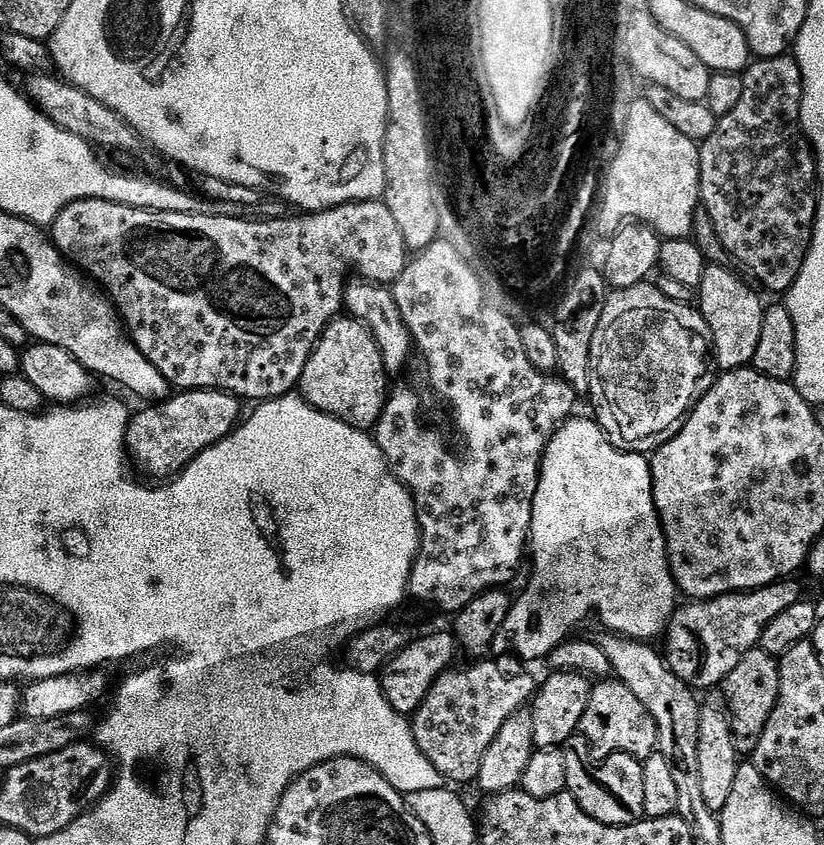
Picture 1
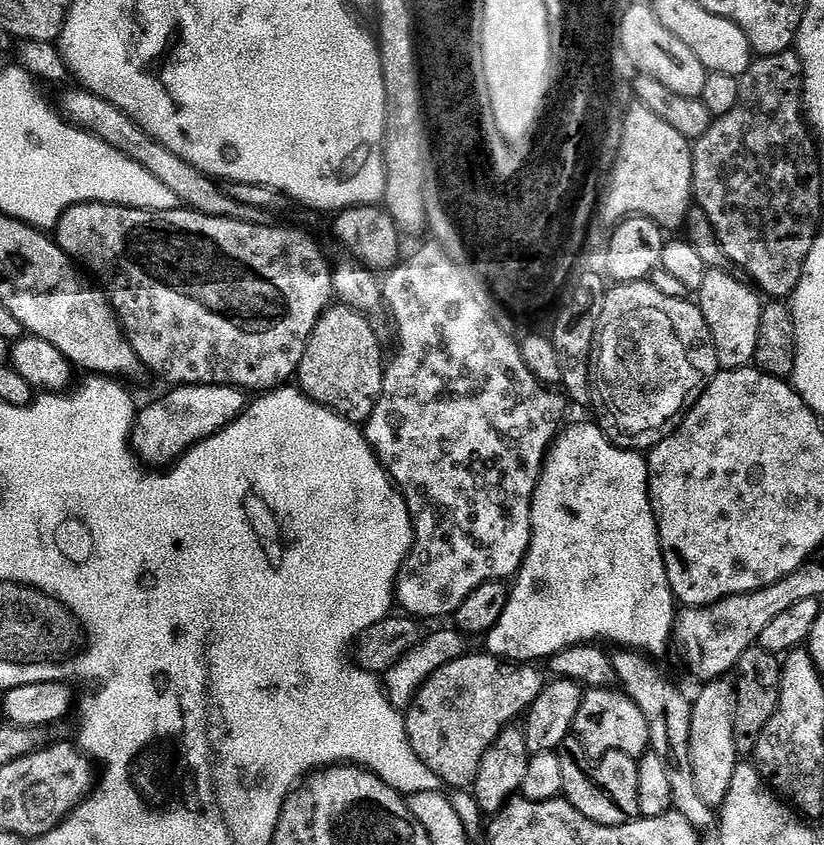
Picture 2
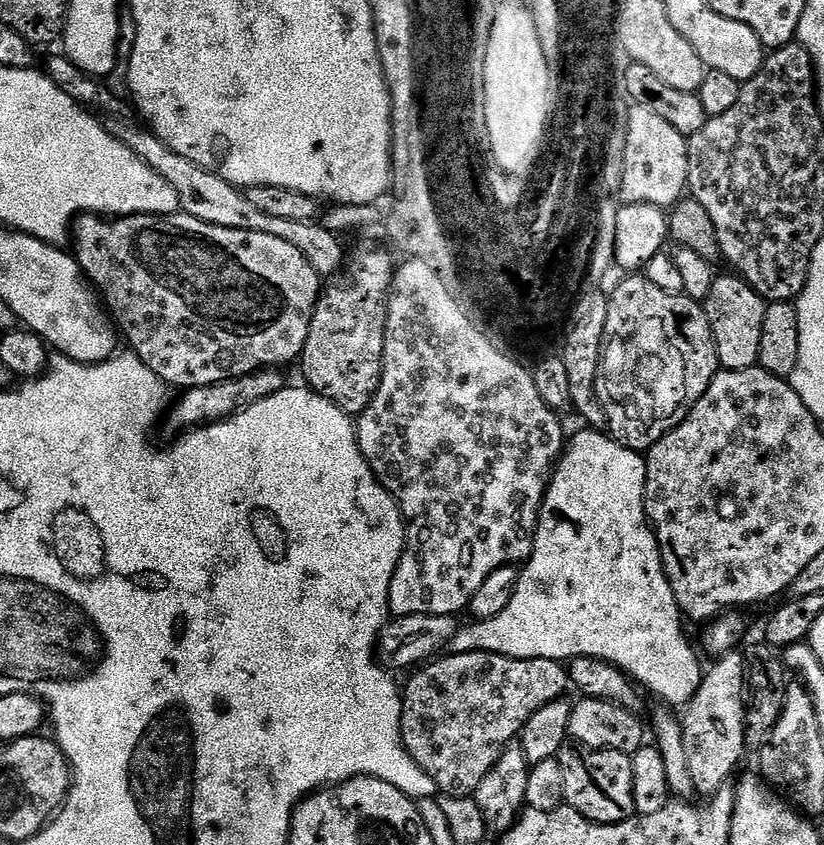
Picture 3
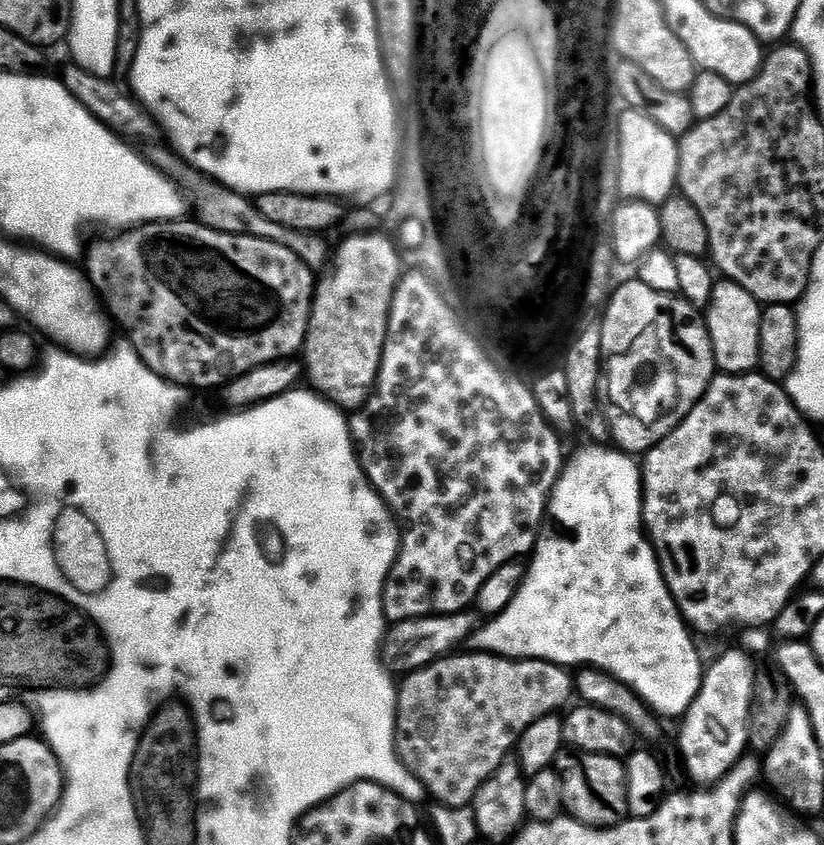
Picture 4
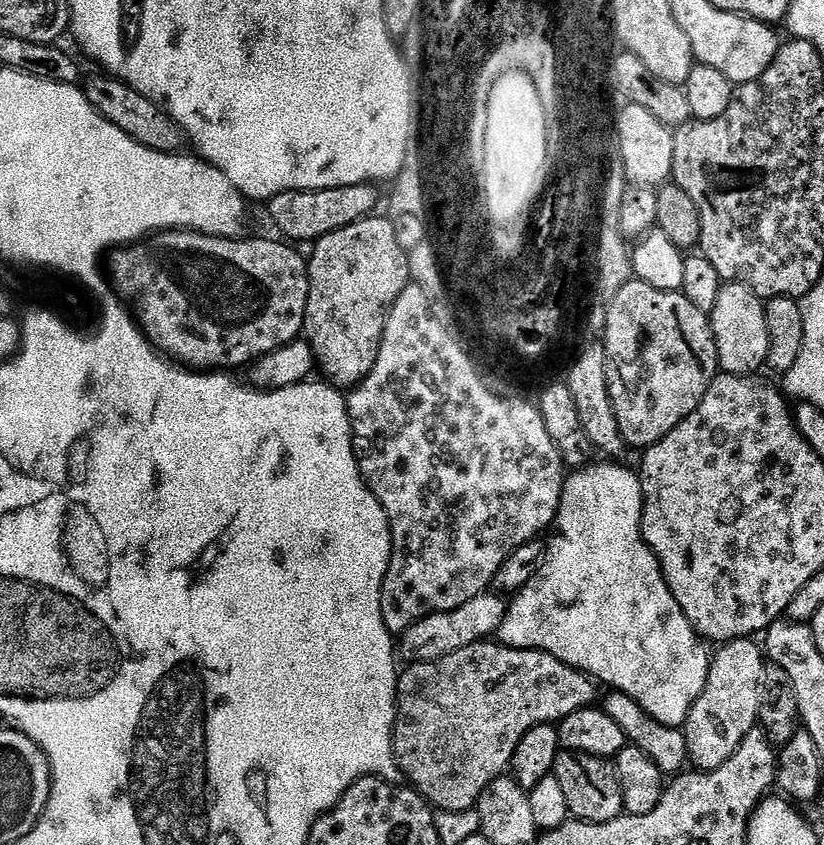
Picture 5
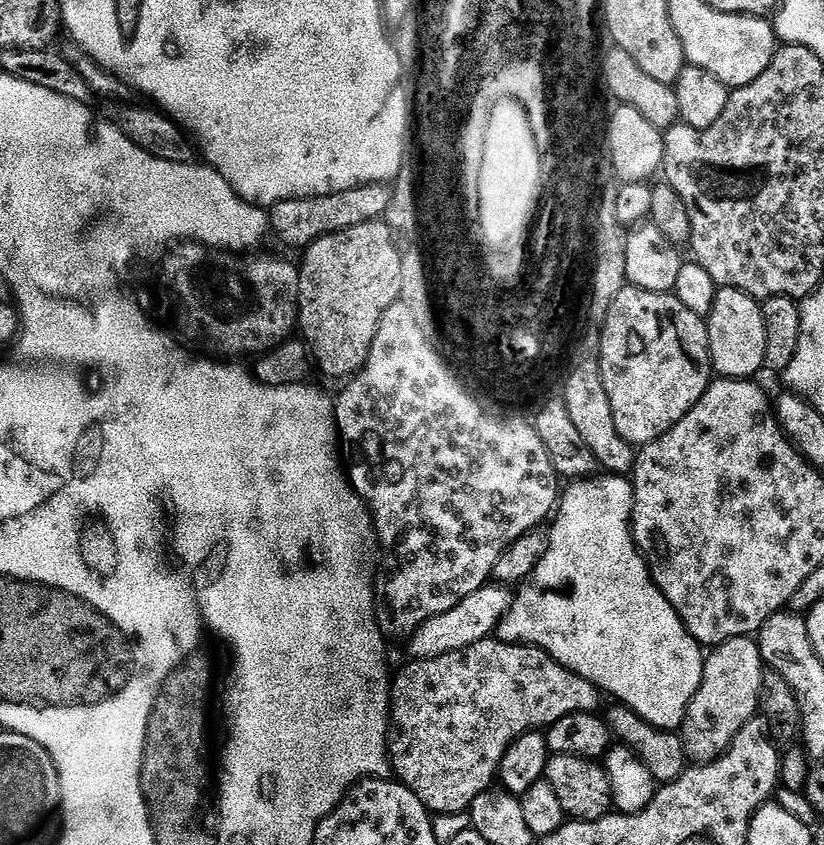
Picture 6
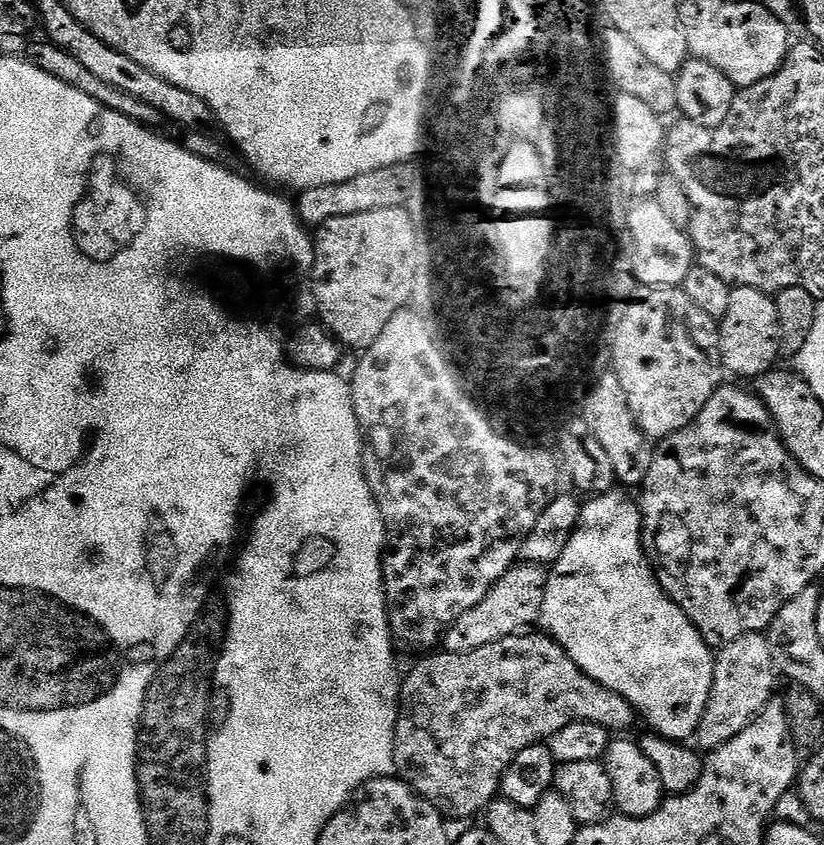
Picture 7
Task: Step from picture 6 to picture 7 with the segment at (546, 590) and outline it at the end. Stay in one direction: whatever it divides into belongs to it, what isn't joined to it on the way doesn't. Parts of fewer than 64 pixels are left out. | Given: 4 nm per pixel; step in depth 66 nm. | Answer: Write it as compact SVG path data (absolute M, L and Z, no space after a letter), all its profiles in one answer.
M619 491L591 497L581 507L580 521L566 542L566 550L547 573L538 624L594 682L622 694L643 719L648 719L653 733L688 742L695 737L710 698L714 652L658 582L656 569L644 551L640 505Z

